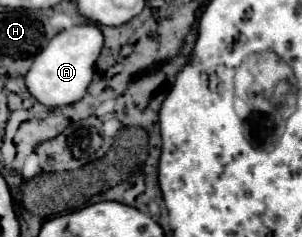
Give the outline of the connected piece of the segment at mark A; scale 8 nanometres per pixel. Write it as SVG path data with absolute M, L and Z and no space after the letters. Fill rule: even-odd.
M93 23L75 25L73 29L65 29L57 33L49 45L35 57L33 67L25 75L25 85L29 93L43 105L57 107L57 105L69 105L83 97L85 89L91 83L93 67L103 49L103 33Z

